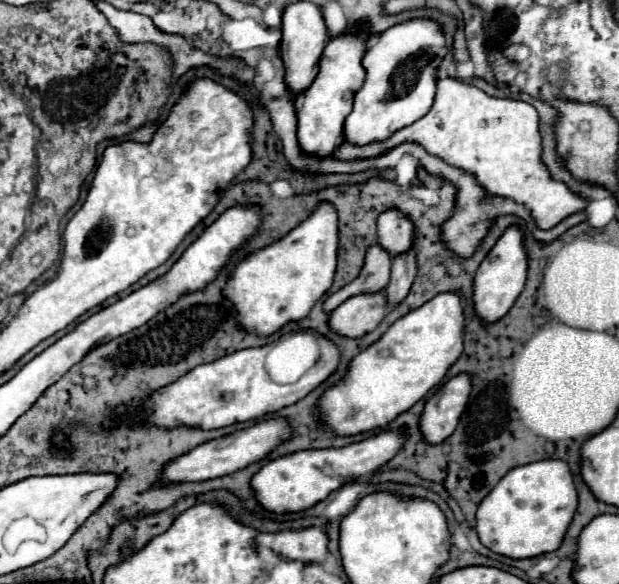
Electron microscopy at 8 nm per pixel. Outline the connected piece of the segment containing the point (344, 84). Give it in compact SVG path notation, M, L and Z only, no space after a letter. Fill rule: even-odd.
M338 35L328 41L320 57L320 73L302 97L298 115L298 145L300 151L318 159L332 155L342 137L342 125L352 111L352 97L364 81L364 69L360 65L366 47L366 35Z

